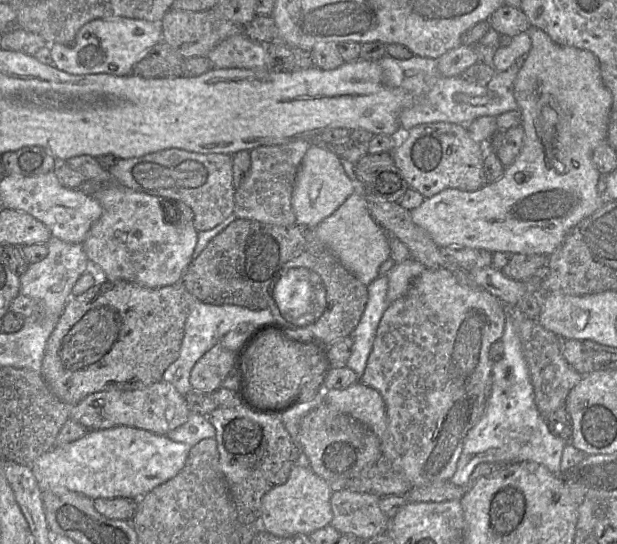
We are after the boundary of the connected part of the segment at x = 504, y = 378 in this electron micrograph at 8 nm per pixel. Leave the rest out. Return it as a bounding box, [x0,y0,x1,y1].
[449,315,587,494]

